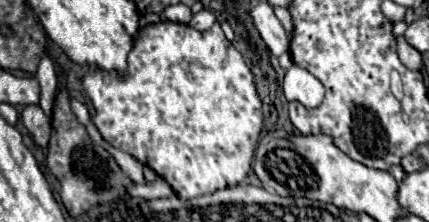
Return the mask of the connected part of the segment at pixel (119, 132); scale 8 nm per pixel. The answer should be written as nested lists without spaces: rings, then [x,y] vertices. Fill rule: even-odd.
[[[164,20],[164,22],[158,22],[158,24],[148,24],[148,26],[140,28],[138,36],[134,38],[132,50],[128,54],[128,68],[124,70],[122,76],[116,70],[90,68],[90,72],[84,76],[82,84],[84,84],[84,90],[86,90],[86,94],[90,96],[94,108],[96,108],[96,116],[92,120],[96,124],[96,128],[100,130],[100,134],[104,136],[104,140],[108,140],[114,148],[120,148],[120,150],[132,154],[140,164],[152,168],[160,178],[164,178],[172,186],[176,196],[180,196],[182,200],[190,200],[190,198],[202,196],[202,194],[212,194],[212,192],[216,192],[220,188],[226,188],[226,186],[236,186],[238,182],[242,182],[246,178],[246,174],[250,170],[250,164],[252,164],[252,158],[254,158],[258,138],[260,138],[260,130],[262,130],[262,124],[264,124],[262,100],[260,100],[258,90],[256,90],[254,74],[250,72],[244,56],[232,46],[232,42],[228,42],[224,38],[222,28],[220,28],[218,22],[210,30],[204,30],[204,32],[194,30],[188,24],[176,24],[176,22],[170,22],[170,20]]]

